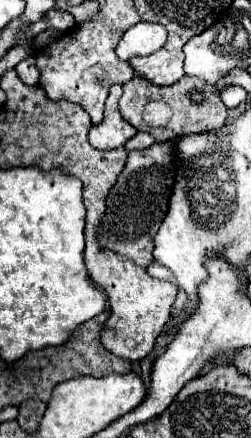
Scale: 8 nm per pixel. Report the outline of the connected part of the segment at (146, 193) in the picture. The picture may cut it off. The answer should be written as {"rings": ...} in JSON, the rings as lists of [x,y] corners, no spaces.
{"rings":[[[171,143],[151,145],[143,151],[131,151],[127,163],[117,177],[117,183],[107,195],[107,209],[97,225],[97,245],[123,257],[129,257],[135,265],[147,267],[153,261],[153,237],[167,213],[167,199],[173,185],[175,157]]]}

